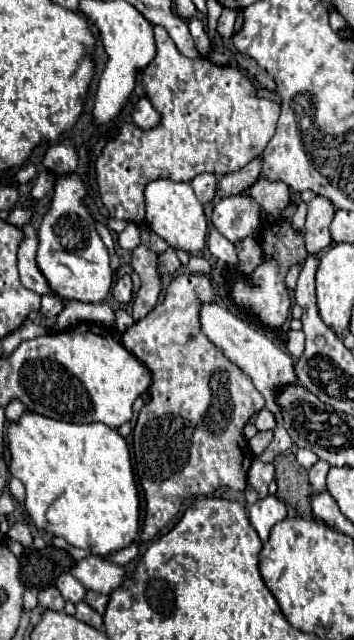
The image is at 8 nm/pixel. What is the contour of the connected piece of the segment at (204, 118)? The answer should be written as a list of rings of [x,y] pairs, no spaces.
[[[153,25],[155,33],[155,59],[143,69],[143,89],[147,99],[159,113],[161,121],[153,129],[139,129],[133,123],[125,123],[115,139],[109,139],[103,147],[101,155],[95,161],[97,185],[103,205],[109,209],[111,217],[127,219],[133,223],[141,223],[145,219],[145,197],[143,189],[149,181],[157,177],[169,177],[171,181],[191,181],[199,173],[215,173],[217,177],[237,171],[245,167],[253,157],[261,155],[265,145],[275,133],[275,125],[279,119],[279,105],[271,99],[259,99],[255,95],[253,83],[231,65],[215,65],[207,57],[189,59],[181,55],[167,35],[167,31],[159,25]]]

